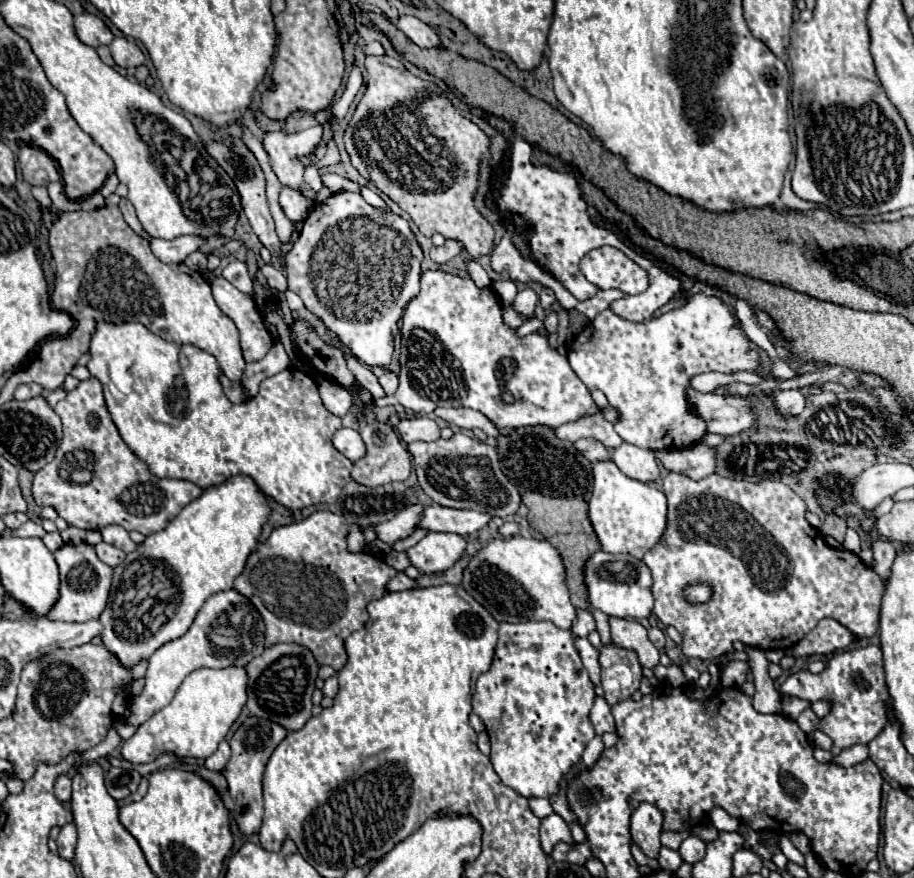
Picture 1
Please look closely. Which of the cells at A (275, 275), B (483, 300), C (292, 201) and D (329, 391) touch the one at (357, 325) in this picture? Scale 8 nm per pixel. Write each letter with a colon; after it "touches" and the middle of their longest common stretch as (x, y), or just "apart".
A: touches (286, 279)
B: touches (410, 299)
C: touches (308, 212)
D: apart

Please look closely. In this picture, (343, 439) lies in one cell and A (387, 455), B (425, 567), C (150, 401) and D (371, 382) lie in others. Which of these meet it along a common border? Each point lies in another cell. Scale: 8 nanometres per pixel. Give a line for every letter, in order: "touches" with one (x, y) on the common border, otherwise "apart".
A: touches (365, 446)
B: apart
C: touches (337, 449)
D: apart

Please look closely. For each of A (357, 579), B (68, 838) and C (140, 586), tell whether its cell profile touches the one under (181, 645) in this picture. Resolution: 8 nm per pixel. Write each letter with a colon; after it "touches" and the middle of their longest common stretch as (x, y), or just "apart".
A: touches (261, 619)
B: apart
C: touches (191, 624)

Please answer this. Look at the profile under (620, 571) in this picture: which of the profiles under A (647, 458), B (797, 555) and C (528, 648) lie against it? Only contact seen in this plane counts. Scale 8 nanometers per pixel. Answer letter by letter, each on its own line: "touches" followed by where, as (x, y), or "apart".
A: apart
B: touches (650, 585)
C: apart

